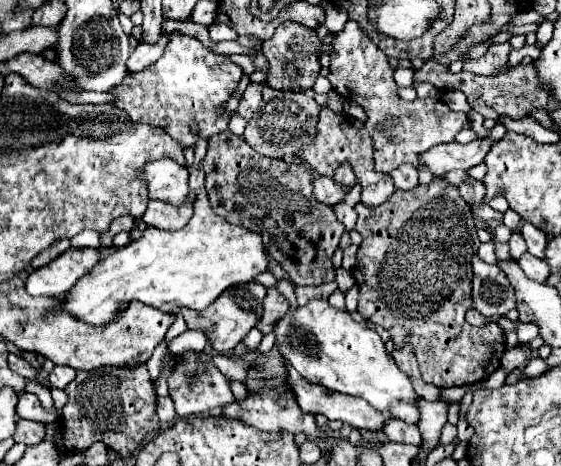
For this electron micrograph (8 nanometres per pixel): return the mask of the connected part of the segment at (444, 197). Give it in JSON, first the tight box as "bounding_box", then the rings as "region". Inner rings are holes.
{"bounding_box":[351,178,505,388],"region":[[[433,178],[433,182],[429,186],[417,186],[413,190],[397,190],[383,206],[377,206],[377,208],[369,208],[369,206],[363,206],[363,202],[357,202],[355,204],[355,212],[357,212],[357,226],[355,230],[363,236],[363,244],[359,246],[359,256],[357,256],[357,264],[355,268],[351,270],[353,272],[353,278],[359,282],[359,306],[357,306],[357,312],[365,318],[365,320],[371,320],[383,328],[389,330],[393,342],[399,346],[403,342],[411,342],[415,346],[415,356],[419,360],[419,370],[421,370],[421,376],[425,382],[429,384],[435,384],[437,388],[449,388],[449,386],[465,386],[465,384],[473,384],[473,382],[479,382],[481,378],[489,376],[493,370],[499,368],[499,360],[501,360],[501,354],[505,352],[505,336],[503,336],[503,330],[499,328],[499,324],[495,322],[489,322],[485,326],[471,326],[469,322],[465,322],[465,314],[469,310],[473,310],[471,306],[471,258],[473,254],[477,252],[477,248],[481,246],[479,238],[477,238],[477,228],[475,228],[475,222],[473,222],[473,214],[471,214],[471,208],[469,204],[459,196],[459,190],[457,186],[451,186],[451,184],[445,184],[441,178]]]}

